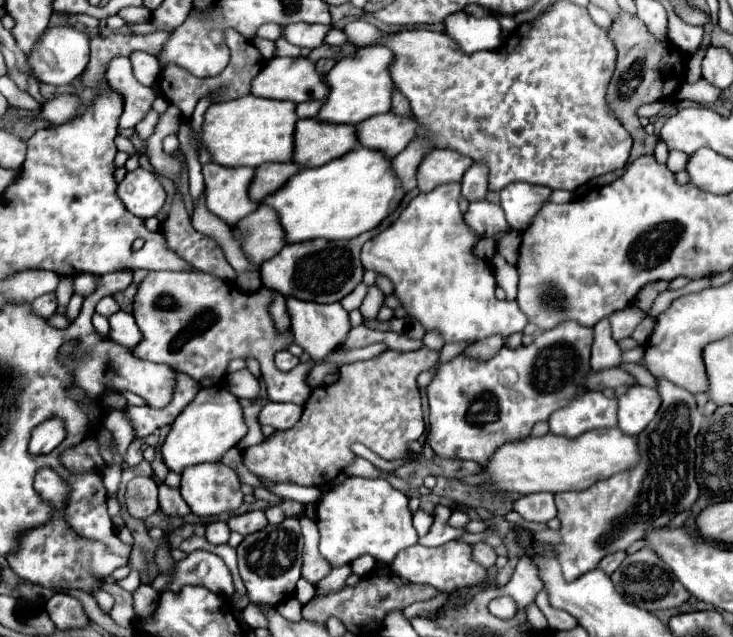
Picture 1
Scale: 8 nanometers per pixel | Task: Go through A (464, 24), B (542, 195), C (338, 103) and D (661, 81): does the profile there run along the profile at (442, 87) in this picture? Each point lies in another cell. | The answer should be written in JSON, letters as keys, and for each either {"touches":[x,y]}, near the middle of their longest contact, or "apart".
{"A":{"touches":[472,51]},"B":{"touches":[527,182]},"C":{"touches":[392,63]},"D":{"touches":[606,93]}}

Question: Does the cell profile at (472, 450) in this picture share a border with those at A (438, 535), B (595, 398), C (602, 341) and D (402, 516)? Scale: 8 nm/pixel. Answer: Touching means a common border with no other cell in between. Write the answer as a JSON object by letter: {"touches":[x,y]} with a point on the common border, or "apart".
{"A":"apart","B":{"touches":[566,405]},"C":{"touches":[590,348]},"D":"apart"}

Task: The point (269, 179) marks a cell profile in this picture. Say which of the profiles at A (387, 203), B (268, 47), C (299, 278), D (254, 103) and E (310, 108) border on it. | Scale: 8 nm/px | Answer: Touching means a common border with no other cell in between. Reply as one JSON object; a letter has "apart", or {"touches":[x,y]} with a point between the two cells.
{"A":{"touches":[282,186]},"B":"apart","C":"apart","D":{"touches":[275,161]},"E":"apart"}

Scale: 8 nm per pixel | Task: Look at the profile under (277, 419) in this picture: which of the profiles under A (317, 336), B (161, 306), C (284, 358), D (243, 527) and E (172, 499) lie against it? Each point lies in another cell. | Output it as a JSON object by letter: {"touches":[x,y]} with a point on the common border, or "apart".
{"A":"apart","B":{"touches":[286,402]},"C":"apart","D":"apart","E":"apart"}

